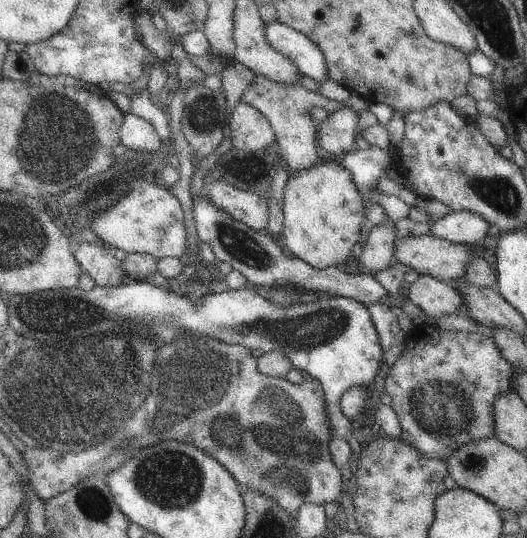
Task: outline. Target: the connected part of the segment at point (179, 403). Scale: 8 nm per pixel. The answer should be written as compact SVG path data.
M181 335L173 343L161 347L155 359L149 397L109 441L77 453L26 447L22 457L31 473L33 491L41 501L49 502L51 497L69 491L85 479L108 478L109 473L123 467L135 457L135 453L149 447L152 440L160 440L194 445L223 465L242 491L261 491L269 499L275 499L277 505L288 513L296 514L303 503L325 507L329 501L339 501L347 473L337 469L331 459L329 441L334 435L329 431L323 387L315 379L293 384L285 378L263 375L257 369L257 358L251 355L251 351L243 345L227 345L199 335Z

